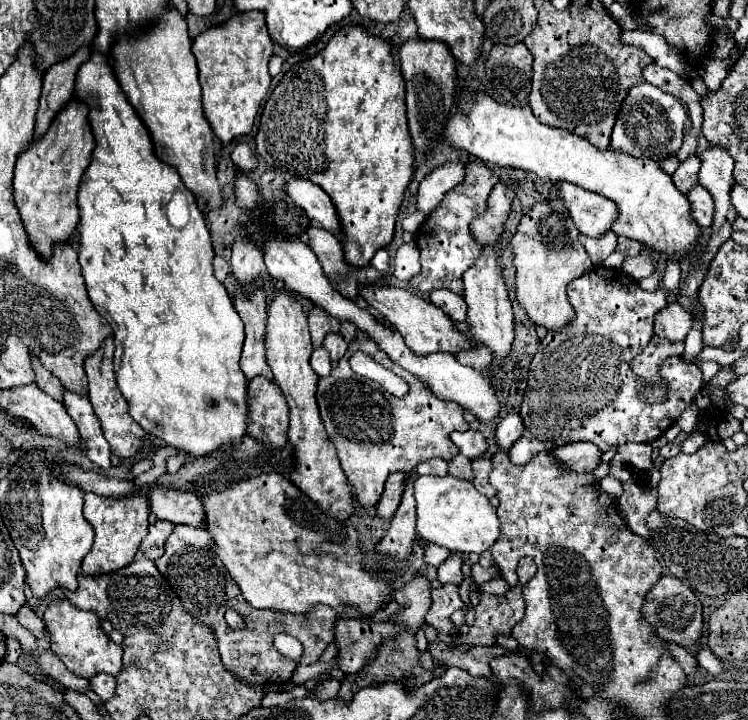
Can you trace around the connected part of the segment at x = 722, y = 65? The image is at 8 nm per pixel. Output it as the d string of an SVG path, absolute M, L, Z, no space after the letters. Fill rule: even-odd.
M714 58L714 60L706 62L706 66L702 68L700 76L702 76L704 84L708 86L708 90L720 88L720 84L722 84L724 76L728 76L730 68L732 68L732 60L730 58L726 58L726 60L716 60Z

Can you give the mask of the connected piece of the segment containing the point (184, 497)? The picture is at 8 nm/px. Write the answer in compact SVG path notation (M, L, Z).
M170 488L150 490L150 510L172 524L188 524L196 528L206 528L206 510L202 508L200 496Z

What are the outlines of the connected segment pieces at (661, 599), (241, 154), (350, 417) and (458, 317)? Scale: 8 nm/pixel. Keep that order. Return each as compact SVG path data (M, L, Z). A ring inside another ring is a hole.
M662 576L658 584L648 592L646 602L644 602L644 616L654 626L656 634L666 642L672 642L684 648L694 648L700 638L702 604L696 598L696 594L674 576Z
M238 142L238 144L234 146L230 158L232 158L232 162L234 162L240 170L244 170L244 172L256 168L256 156L254 156L254 152L250 150L250 146L248 146L246 142Z
M360 330L348 344L346 354L332 368L330 376L318 378L316 400L326 432L338 450L342 470L348 482L354 486L356 500L366 510L376 506L382 496L384 482L390 474L414 472L420 462L434 456L450 460L458 454L458 448L452 444L448 434L454 430L468 430L468 422L462 416L464 408L460 408L458 402L446 402L438 398L418 376L392 364L386 352L382 352L382 348L366 332ZM356 350L366 352L378 364L384 364L384 368L390 368L404 382L408 382L408 394L404 398L396 398L378 386L378 382L354 374L348 366L348 358Z
M432 290L430 302L438 308L442 308L450 320L464 322L466 320L466 302L462 296L450 292L450 290Z

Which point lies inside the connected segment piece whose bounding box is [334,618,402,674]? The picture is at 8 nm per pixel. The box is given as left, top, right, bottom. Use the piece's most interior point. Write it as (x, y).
(356, 639)

